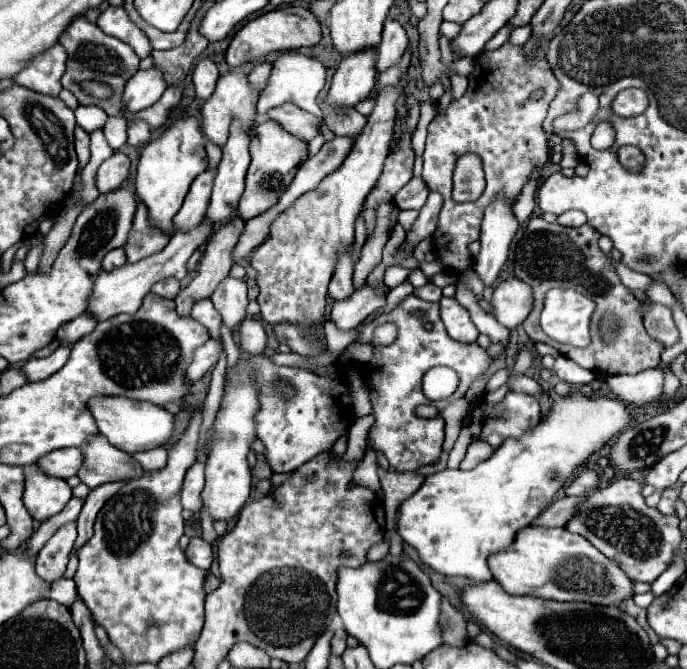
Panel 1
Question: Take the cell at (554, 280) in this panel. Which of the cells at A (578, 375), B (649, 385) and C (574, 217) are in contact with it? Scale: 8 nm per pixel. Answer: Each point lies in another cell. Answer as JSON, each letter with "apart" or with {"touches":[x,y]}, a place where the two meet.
{"A":{"touches":[578,363]},"B":{"touches":[631,374]},"C":{"touches":[570,226]}}

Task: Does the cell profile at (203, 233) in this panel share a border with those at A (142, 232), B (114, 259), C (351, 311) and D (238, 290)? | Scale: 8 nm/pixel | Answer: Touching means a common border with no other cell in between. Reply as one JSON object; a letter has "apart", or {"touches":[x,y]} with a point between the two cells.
{"A":{"touches":[151,254]},"B":{"touches":[114,268]},"C":"apart","D":"apart"}

